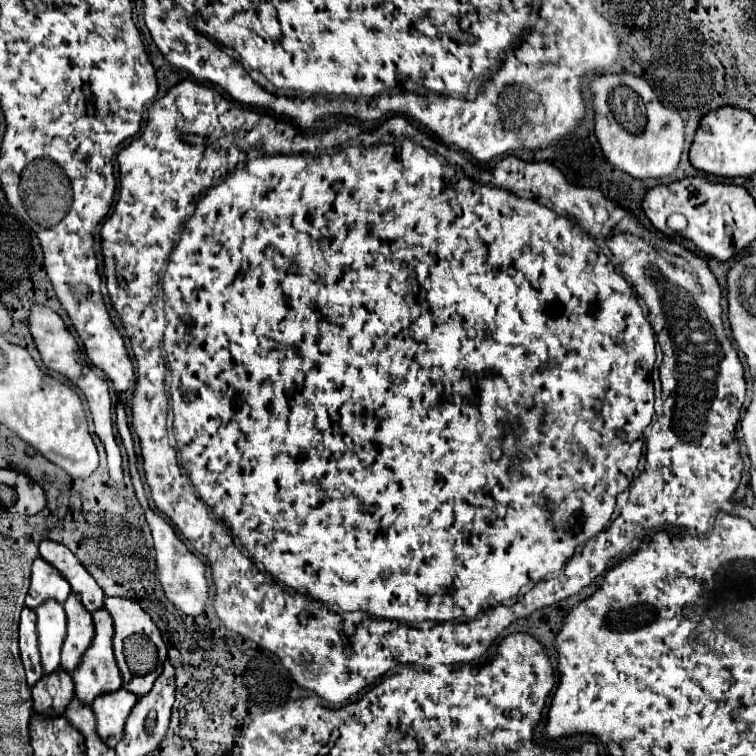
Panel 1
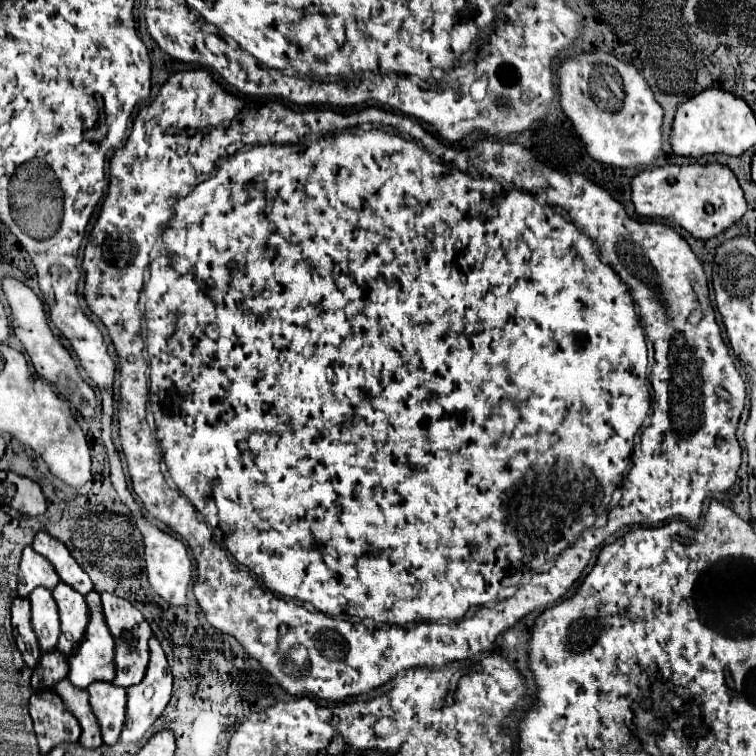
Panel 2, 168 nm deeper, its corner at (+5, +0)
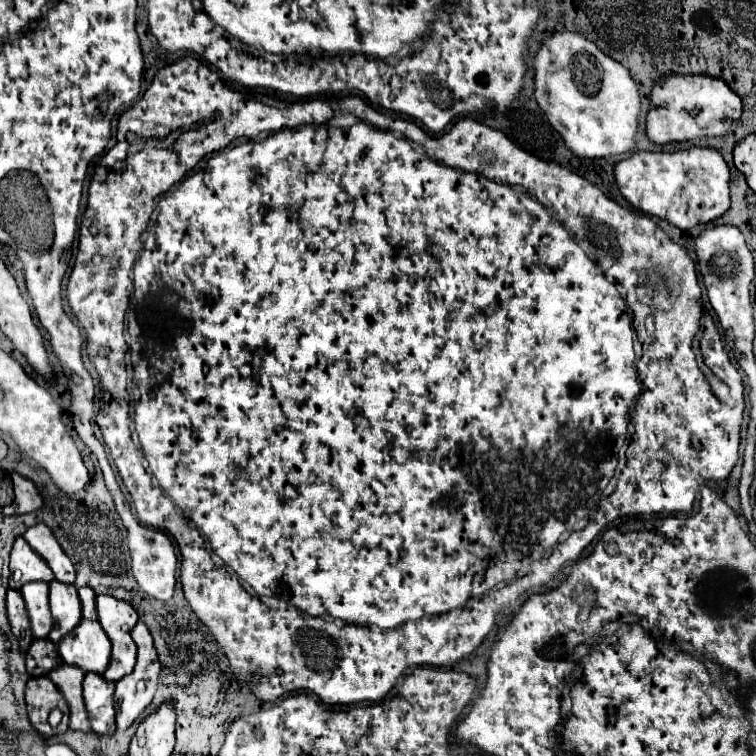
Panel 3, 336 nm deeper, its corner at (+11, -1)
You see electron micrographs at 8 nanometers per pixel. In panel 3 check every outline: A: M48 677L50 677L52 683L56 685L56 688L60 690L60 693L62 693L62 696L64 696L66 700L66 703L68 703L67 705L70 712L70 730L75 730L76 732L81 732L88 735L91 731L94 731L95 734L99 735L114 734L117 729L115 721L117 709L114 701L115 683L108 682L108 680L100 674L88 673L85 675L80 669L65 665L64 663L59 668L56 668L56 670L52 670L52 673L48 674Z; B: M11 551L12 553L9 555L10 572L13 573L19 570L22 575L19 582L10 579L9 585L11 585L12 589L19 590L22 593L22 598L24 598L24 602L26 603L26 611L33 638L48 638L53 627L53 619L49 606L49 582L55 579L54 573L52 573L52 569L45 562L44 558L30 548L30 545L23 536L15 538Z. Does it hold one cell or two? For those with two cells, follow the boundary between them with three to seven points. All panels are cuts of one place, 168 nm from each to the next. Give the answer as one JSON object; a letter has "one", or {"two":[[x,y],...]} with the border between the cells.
{"A":{"two":[[85,675],[82,680],[82,697],[91,730]]},"B":{"two":[[48,583],[46,581],[30,581],[19,590]]}}

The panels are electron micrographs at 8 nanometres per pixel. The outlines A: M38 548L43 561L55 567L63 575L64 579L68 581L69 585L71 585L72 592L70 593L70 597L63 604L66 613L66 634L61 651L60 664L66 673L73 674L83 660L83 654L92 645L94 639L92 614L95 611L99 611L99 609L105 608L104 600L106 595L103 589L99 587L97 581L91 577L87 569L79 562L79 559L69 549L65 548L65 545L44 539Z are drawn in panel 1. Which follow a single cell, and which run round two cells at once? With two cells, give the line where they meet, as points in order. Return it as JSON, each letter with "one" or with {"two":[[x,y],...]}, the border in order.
{"A":{"two":[[72,592],[74,591],[79,596],[82,604],[92,613]]}}

